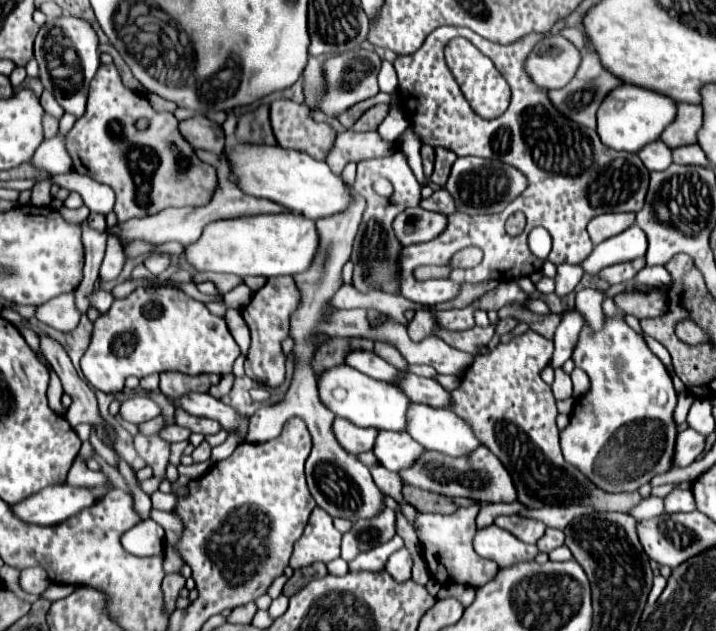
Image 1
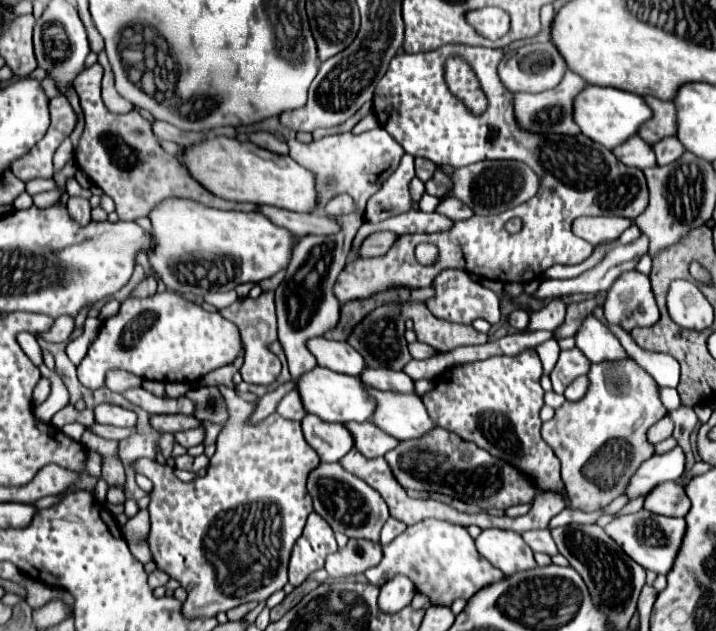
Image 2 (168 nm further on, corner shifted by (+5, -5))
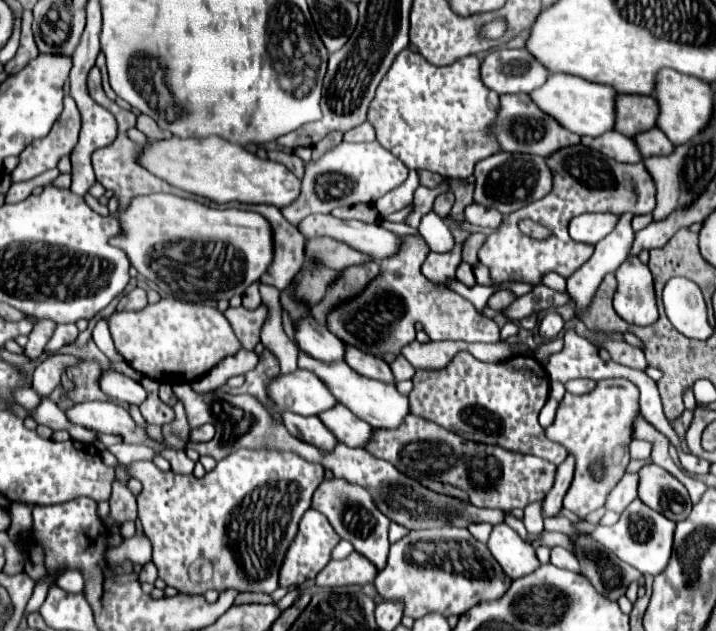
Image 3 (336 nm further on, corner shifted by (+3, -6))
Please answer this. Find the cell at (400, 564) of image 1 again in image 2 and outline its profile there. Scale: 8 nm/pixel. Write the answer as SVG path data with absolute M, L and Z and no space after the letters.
M395 575L393 579L389 579L389 583L385 583L381 587L381 595L379 595L381 609L387 613L399 611L401 607L411 603L415 593L417 593L415 585L409 583L409 579L405 575Z

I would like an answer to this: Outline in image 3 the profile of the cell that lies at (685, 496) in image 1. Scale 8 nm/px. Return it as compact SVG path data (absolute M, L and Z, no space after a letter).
M645 464L639 470L639 498L653 510L673 522L681 522L691 512L687 488L657 464Z

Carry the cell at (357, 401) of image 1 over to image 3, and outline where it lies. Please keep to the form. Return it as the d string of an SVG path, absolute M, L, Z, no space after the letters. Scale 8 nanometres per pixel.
M295 370L271 378L267 384L267 396L279 410L289 410L301 416L313 416L337 404L325 384L307 370Z

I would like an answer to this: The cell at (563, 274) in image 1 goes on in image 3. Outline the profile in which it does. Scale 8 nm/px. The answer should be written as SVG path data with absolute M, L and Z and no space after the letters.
M555 312L545 314L545 318L543 318L541 324L539 324L539 334L541 334L545 340L553 340L553 338L557 338L561 332L563 332L563 320L561 320L561 316L555 314Z

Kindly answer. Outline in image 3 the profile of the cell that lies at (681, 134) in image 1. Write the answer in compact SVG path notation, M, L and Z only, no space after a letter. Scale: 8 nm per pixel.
M623 96L615 98L615 130L625 136L649 130L657 120L657 102L653 96Z

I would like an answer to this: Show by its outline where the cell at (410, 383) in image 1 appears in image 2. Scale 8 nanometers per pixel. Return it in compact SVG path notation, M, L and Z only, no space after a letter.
M365 369L365 375L359 377L365 385L381 391L401 391L401 393L415 393L413 379L403 371L393 369Z

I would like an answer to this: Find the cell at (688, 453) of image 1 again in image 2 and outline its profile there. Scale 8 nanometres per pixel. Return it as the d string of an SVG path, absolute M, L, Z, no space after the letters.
M677 445L675 449L671 449L663 455L653 455L651 459L647 459L637 469L637 475L633 475L633 479L627 487L627 495L633 499L637 495L649 493L659 483L677 481L683 475L683 471L685 471L685 453Z

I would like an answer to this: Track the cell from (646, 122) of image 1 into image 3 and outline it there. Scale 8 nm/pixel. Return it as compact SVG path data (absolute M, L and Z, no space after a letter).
M549 74L543 86L529 92L529 98L537 104L541 112L557 120L565 130L575 132L579 136L599 136L603 132L613 130L615 96L617 92L613 88L607 88L605 84L587 82L573 74Z

